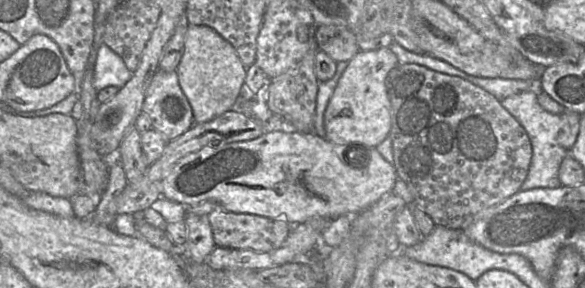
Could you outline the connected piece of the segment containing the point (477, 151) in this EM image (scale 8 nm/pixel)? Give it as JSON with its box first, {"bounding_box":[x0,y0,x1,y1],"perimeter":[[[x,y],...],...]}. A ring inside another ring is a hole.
{"bounding_box":[387,63,532,230],"perimeter":[[[398,63],[387,75],[387,92],[392,106],[392,119],[389,137],[393,147],[393,166],[397,177],[405,182],[414,196],[414,205],[423,210],[435,226],[464,230],[483,211],[498,205],[520,191],[525,181],[532,159],[532,146],[525,129],[505,109],[501,103],[484,89],[457,76],[440,73],[418,64]]]}

